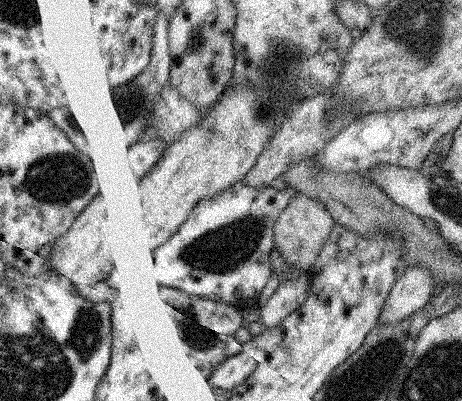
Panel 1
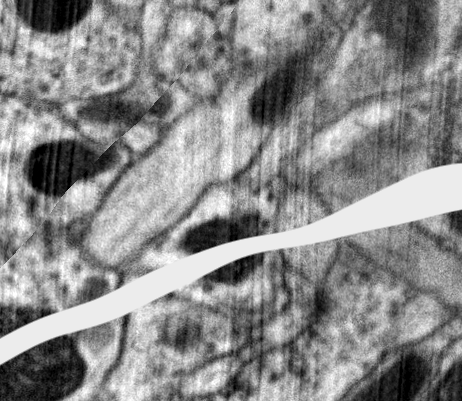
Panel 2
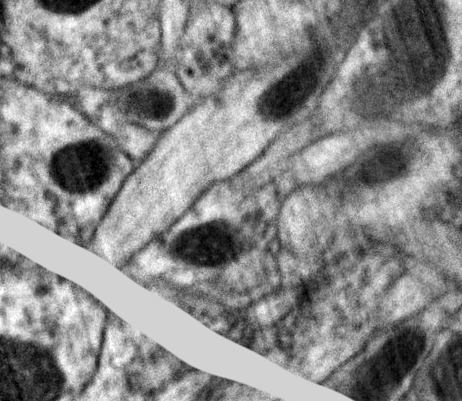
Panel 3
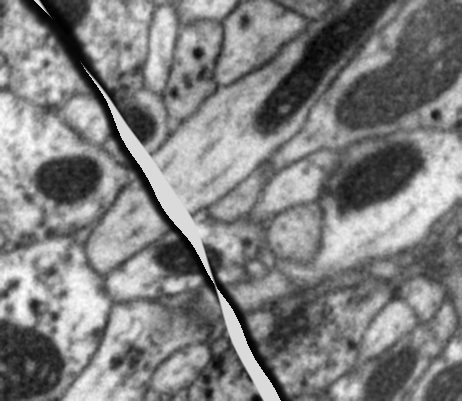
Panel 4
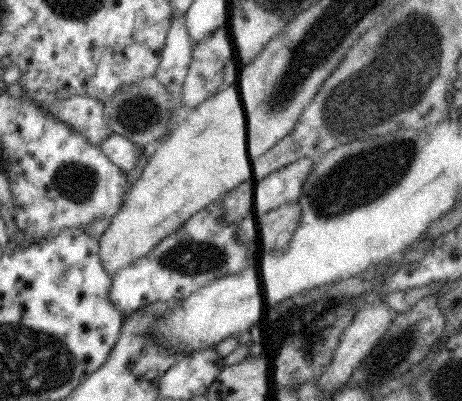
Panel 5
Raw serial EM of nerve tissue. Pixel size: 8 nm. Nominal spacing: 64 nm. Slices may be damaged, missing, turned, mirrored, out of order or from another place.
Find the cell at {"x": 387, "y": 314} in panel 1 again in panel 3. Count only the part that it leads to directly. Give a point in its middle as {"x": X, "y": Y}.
{"x": 406, "y": 297}

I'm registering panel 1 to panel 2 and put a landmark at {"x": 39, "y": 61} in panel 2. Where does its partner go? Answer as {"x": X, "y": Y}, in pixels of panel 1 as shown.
{"x": 17, "y": 61}

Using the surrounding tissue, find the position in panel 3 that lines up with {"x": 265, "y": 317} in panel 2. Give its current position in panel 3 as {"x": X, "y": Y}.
{"x": 255, "y": 298}

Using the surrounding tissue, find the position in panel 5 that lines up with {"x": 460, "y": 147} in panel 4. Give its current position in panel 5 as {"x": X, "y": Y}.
{"x": 444, "y": 153}

